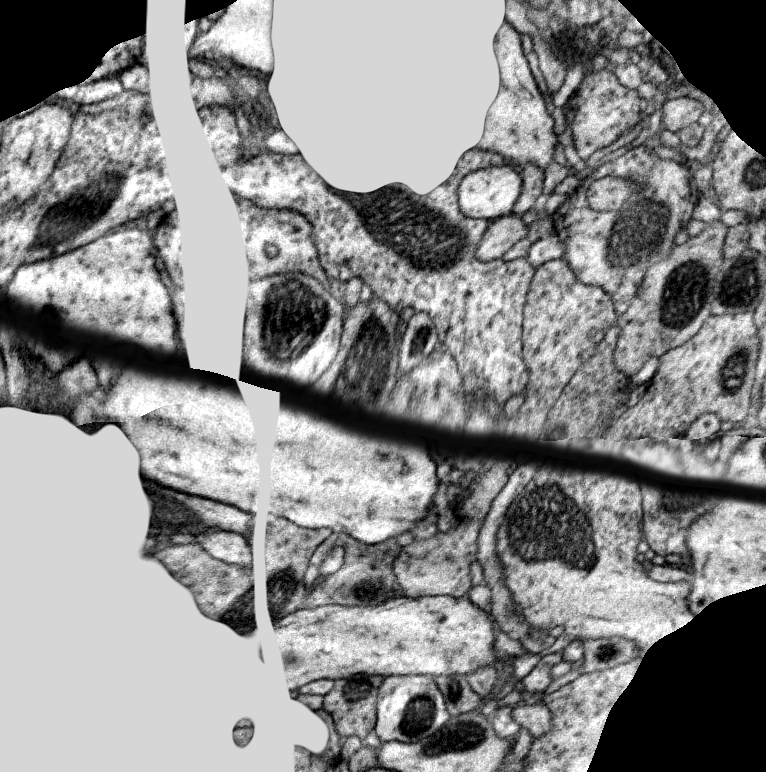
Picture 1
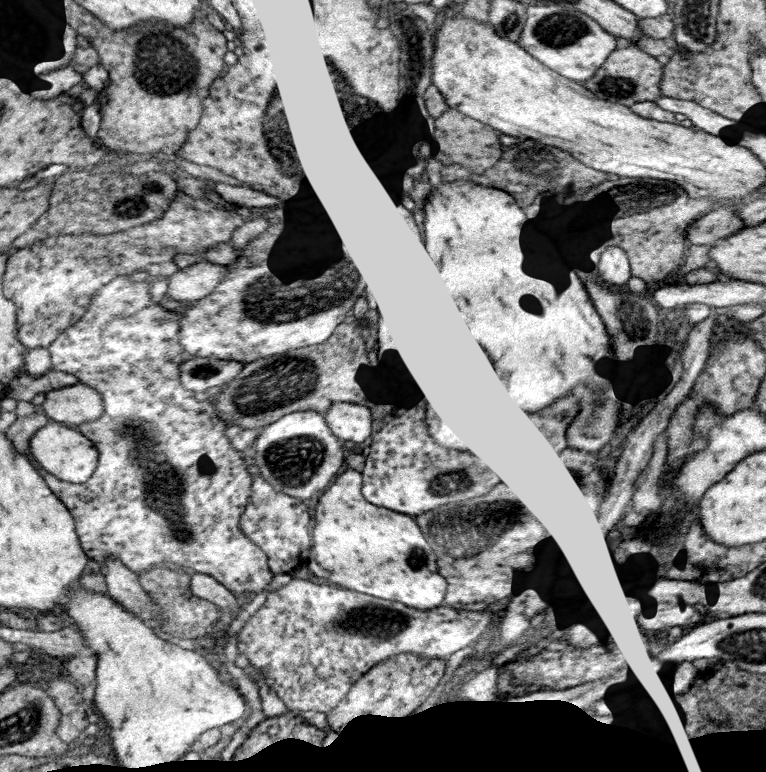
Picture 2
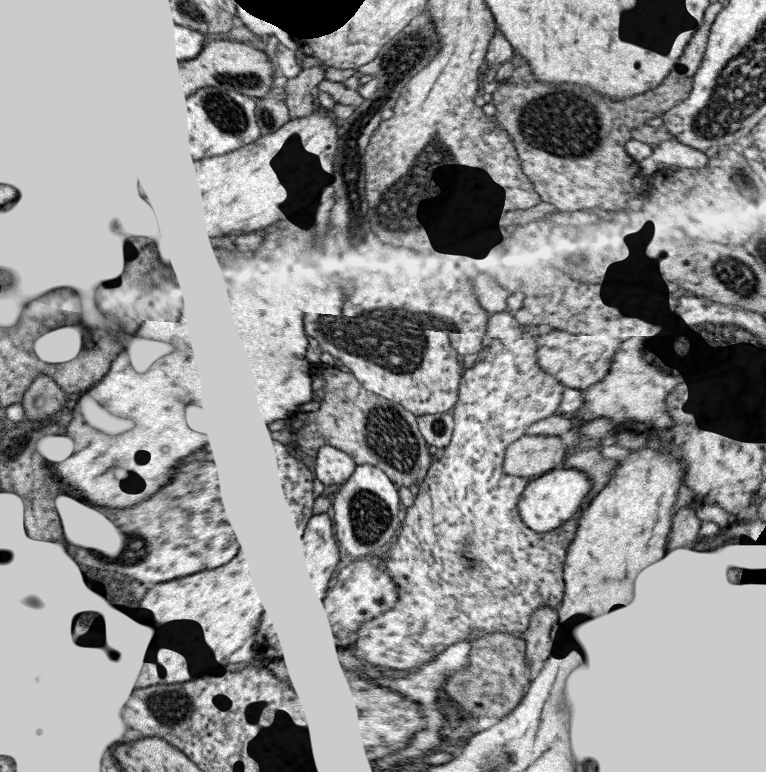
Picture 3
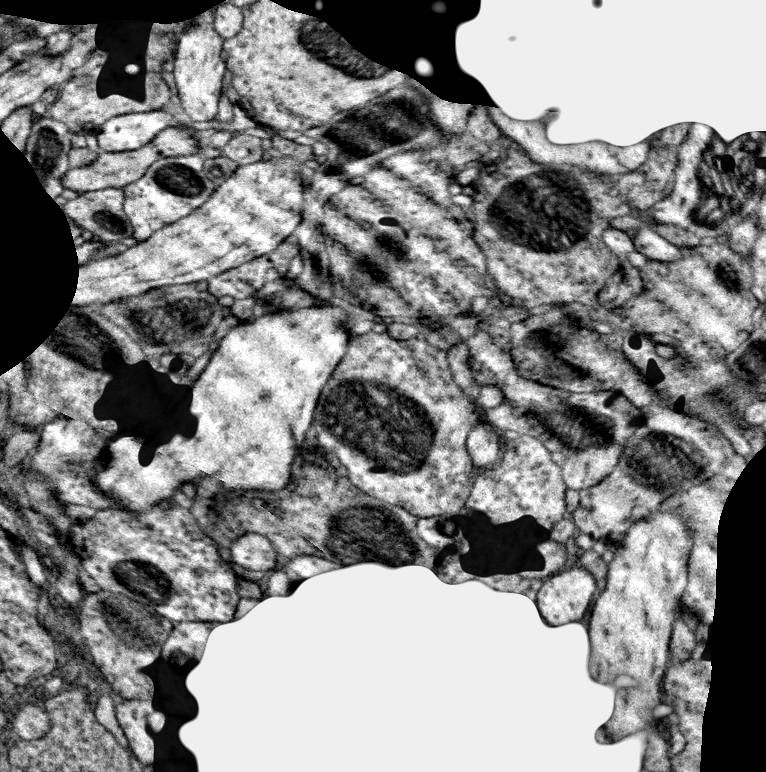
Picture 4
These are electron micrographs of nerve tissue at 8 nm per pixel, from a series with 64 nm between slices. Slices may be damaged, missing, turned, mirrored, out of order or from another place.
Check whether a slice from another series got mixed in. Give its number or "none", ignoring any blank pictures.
none

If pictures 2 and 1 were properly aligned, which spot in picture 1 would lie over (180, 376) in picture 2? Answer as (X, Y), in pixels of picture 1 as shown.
(433, 322)

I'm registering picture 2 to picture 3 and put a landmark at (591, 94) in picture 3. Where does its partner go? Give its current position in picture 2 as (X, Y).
(136, 20)

